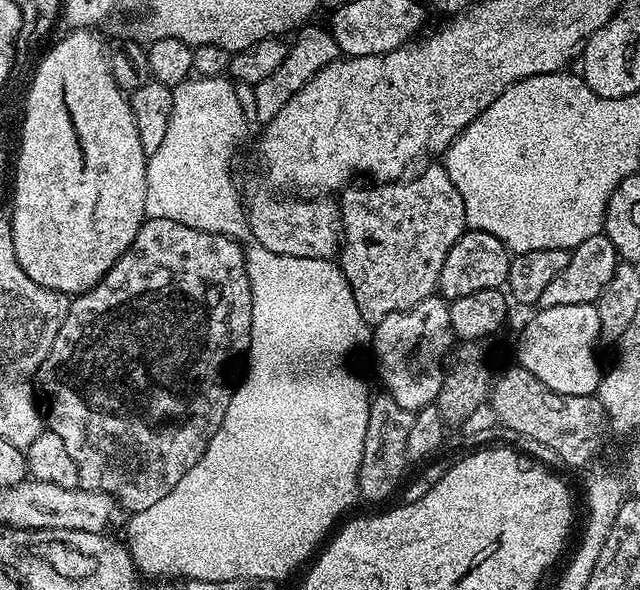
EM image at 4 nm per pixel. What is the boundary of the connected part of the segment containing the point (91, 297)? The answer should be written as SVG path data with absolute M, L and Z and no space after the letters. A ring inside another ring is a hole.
M149 217L141 225L138 235L134 235L134 243L130 243L128 250L121 255L118 263L114 263L114 267L110 267L110 271L106 271L103 279L94 288L71 298L66 319L62 319L62 327L58 327L58 339L54 339L50 358L50 365L56 368L60 382L52 393L52 406L48 413L46 409L46 425L54 431L54 435L62 438L74 463L78 463L81 488L110 494L124 503L136 498L140 489L140 503L145 505L162 499L182 479L182 475L186 475L194 463L202 459L210 439L214 439L226 415L230 396L228 368L247 354L252 342L252 288L244 250L245 246L235 237L198 231L182 223L174 223L174 219Z

